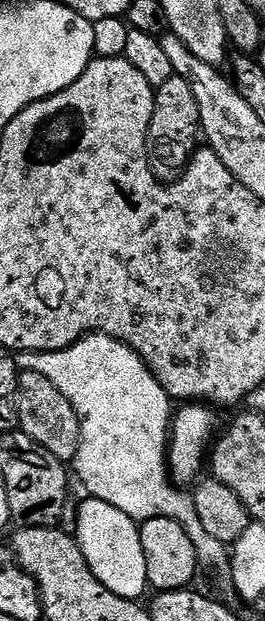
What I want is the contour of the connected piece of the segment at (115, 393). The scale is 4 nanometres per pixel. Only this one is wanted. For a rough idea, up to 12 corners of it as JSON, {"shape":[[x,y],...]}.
{"shape":[[106,334],[19,353],[78,417],[72,474],[139,524],[176,520],[229,567],[168,481],[172,399]]}

